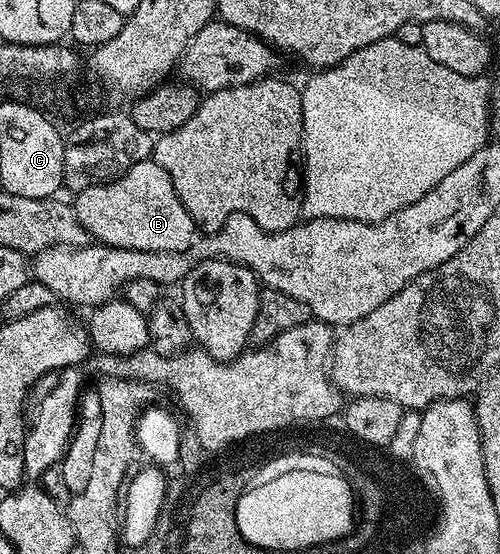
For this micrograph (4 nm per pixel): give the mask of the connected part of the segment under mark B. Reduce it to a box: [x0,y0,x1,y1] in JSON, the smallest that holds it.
[72,159,196,253]

